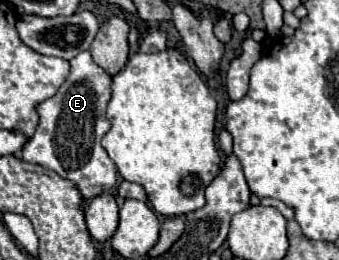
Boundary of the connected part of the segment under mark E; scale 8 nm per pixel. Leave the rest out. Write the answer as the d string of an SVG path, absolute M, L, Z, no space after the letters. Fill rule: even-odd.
M84 51L84 59L72 59L70 75L60 85L58 93L38 105L40 123L36 133L22 147L24 161L38 163L74 181L84 199L92 199L116 187L116 165L100 145L110 129L110 121L106 119L106 105L112 97L110 87L112 77L94 63L90 51Z

